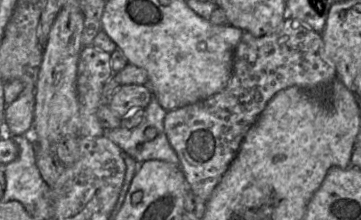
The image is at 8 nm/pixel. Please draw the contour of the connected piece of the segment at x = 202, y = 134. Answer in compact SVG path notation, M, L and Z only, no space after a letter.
M286 16L276 32L262 37L243 32L226 87L206 100L168 111L164 119L167 138L193 193L204 201L210 198L246 133L277 92L297 86L325 97L325 90L336 78L335 67L325 55L321 34L296 19Z

